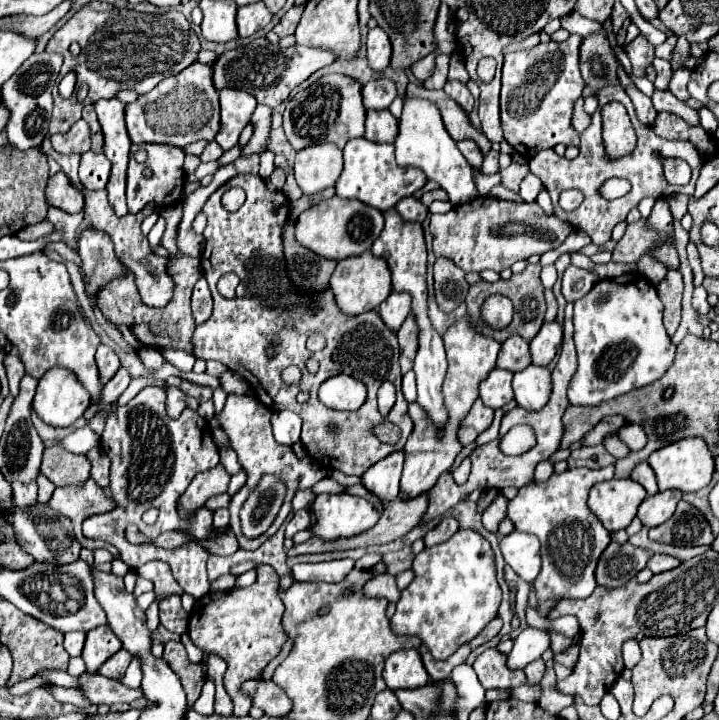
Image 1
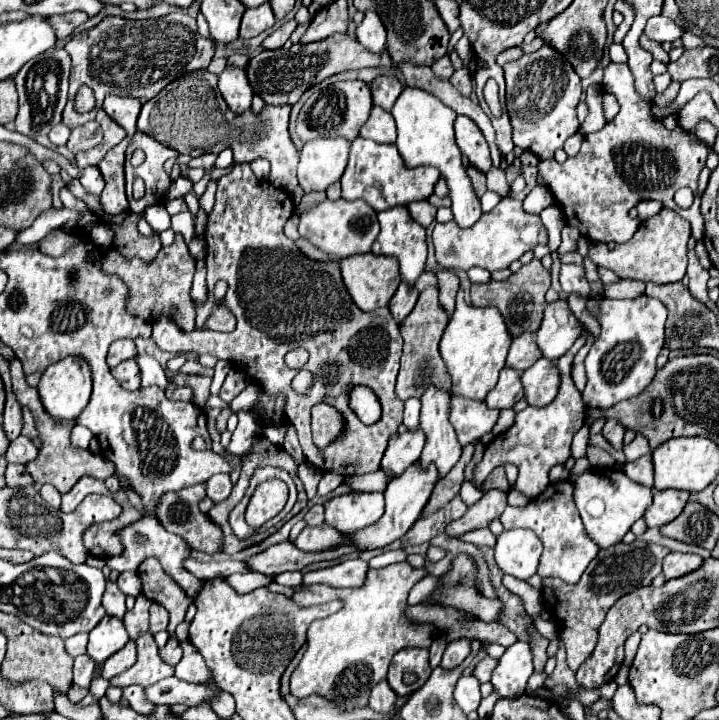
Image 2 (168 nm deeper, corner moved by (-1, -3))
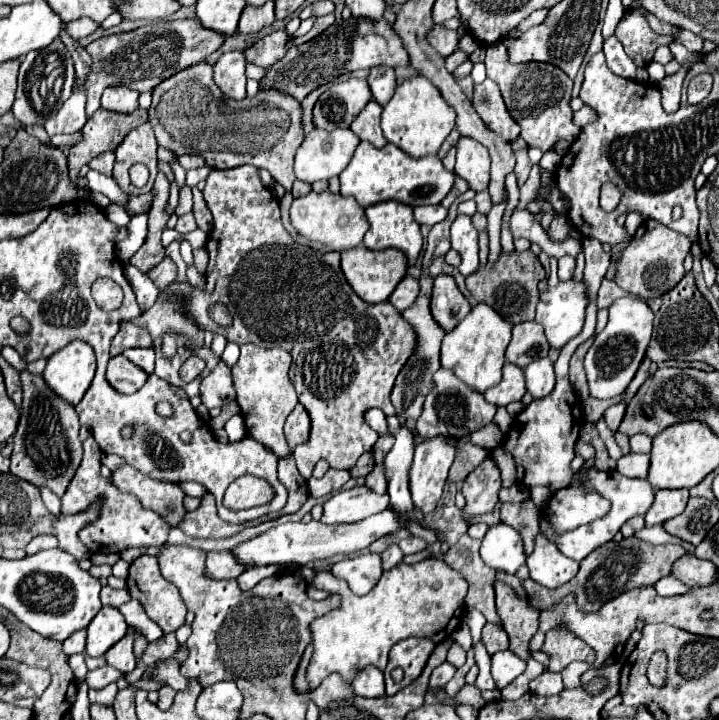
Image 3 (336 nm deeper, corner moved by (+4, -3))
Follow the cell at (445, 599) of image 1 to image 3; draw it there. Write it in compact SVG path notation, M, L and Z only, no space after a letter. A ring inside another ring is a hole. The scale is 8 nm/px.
M443 662L441 666L437 666L431 674L431 680L429 680L429 686L431 688L443 688L455 674L455 666L451 666L449 662Z

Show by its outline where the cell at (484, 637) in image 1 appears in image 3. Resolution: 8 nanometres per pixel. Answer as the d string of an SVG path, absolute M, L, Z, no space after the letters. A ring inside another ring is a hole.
M489 622L483 628L483 642L485 642L487 652L491 656L495 652L499 652L499 650L507 650L507 646L509 646L509 640L507 640L505 630L499 624L489 624Z

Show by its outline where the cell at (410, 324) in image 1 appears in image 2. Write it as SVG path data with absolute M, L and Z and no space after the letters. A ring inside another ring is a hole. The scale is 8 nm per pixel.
M434 286L426 288L420 294L414 310L400 324L400 334L404 338L404 352L402 352L402 360L400 360L396 394L402 400L406 400L410 396L420 398L428 384L438 384L438 388L450 390L452 382L450 382L450 376L448 376L446 366L444 366L444 362L440 358L440 352L438 352L438 342L440 342L440 336L442 336L446 324L448 324L448 314L438 302L438 288L434 288Z

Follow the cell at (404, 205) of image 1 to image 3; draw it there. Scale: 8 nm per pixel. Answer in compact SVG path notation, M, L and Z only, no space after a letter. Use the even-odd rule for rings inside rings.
M437 204L437 206L417 206L415 208L415 220L419 224L435 226L437 222L445 220L445 216L447 216L447 208L443 208L441 204Z

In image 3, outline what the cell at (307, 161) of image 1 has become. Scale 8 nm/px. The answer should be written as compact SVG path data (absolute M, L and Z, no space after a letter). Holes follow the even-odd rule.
M313 128L303 144L297 148L295 154L295 174L299 180L303 182L317 182L317 180L329 180L333 176L339 176L345 166L349 164L355 148L359 144L359 138L349 130L349 128L335 128L335 130L321 130L321 128Z

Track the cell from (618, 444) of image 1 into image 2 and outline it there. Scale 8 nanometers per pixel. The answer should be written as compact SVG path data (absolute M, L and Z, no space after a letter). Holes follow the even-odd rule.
M608 420L608 422L604 424L602 436L604 436L616 450L622 450L622 448L624 448L624 442L622 442L624 426L622 426L618 420Z

